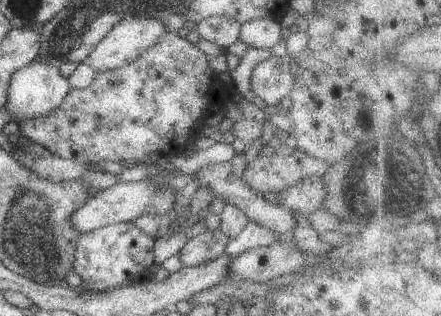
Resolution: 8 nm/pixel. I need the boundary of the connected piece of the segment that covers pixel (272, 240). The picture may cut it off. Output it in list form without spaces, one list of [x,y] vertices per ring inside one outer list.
[[[250,220],[237,237],[230,238],[222,256],[236,257],[253,248],[269,247],[279,242],[280,235],[277,232],[272,232]]]

